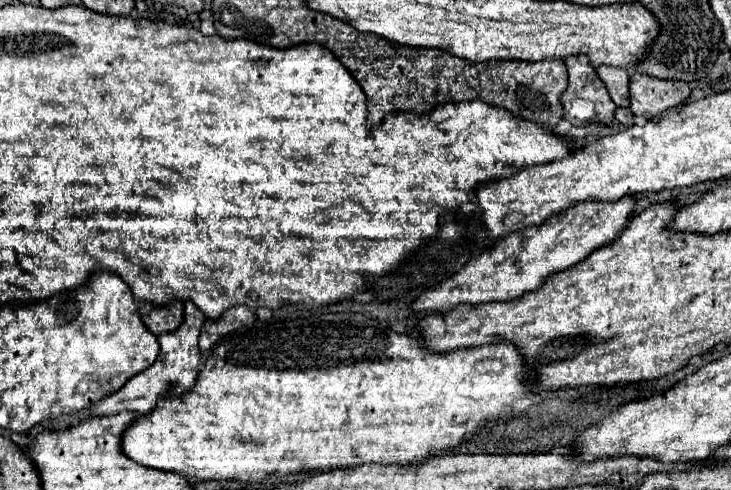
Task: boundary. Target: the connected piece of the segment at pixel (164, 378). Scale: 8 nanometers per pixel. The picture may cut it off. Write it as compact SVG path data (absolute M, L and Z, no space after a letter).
M185 302L185 320L181 324L181 328L177 328L177 332L169 332L165 336L159 336L159 344L161 344L161 352L155 360L155 364L151 368L147 368L145 372L133 376L125 388L113 392L113 396L107 396L105 400L99 400L97 404L91 404L89 412L91 416L103 416L103 414L117 414L117 412L137 412L137 414L147 414L151 412L151 408L155 408L157 400L161 398L161 394L165 394L169 388L175 388L175 394L179 396L181 392L187 392L193 388L195 378L197 378L197 370L199 370L199 332L201 326L205 322L205 314L195 306Z

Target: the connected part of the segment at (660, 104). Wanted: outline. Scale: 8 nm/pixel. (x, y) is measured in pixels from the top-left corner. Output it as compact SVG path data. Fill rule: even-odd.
M635 74L631 80L631 112L637 118L653 118L689 98L689 86L681 80L657 80Z

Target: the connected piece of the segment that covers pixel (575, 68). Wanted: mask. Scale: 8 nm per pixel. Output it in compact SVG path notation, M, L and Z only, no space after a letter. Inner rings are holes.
M587 56L565 58L569 72L569 86L563 94L564 118L573 123L584 123L591 119L611 126L615 122L617 106L609 98L609 92Z

